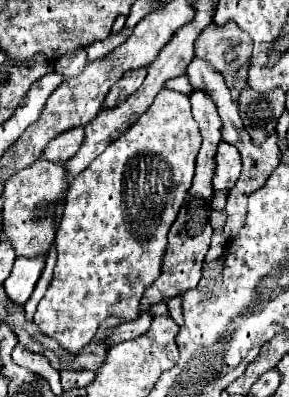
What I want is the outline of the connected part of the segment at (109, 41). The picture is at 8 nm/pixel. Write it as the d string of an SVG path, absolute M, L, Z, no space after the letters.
M121 33L121 37L117 39L115 37L117 34L110 34L106 39L103 39L103 41L93 41L91 45L87 45L85 47L85 53L87 53L87 57L89 57L89 61L95 61L95 59L101 59L103 55L107 52L113 51L116 47L121 45L127 40L127 36Z

